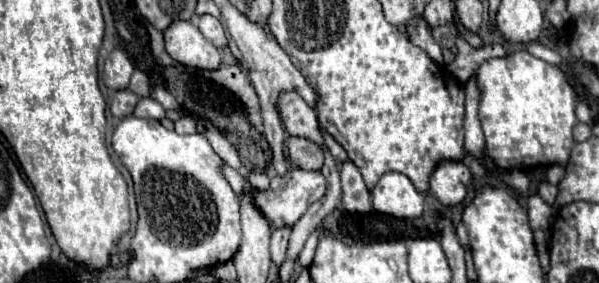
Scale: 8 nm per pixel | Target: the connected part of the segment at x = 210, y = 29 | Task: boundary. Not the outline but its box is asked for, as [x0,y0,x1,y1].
[197,16,227,48]

